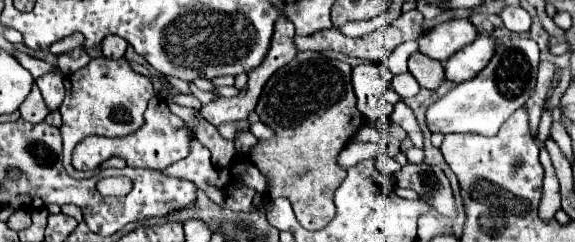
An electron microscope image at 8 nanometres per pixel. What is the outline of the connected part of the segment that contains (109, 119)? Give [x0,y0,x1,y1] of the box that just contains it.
[61,58,155,178]

